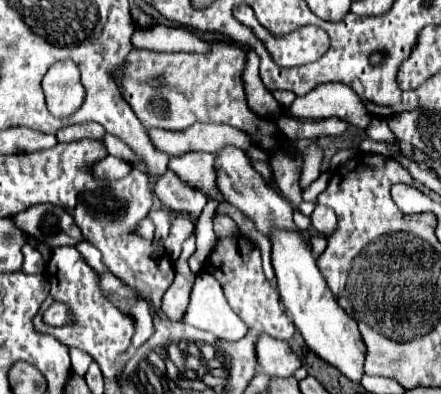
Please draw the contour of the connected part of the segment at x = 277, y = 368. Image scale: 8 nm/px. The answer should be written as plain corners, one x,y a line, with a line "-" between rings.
261,333
257,337
255,355
257,355
257,363
263,367
267,375
291,377
301,367
301,361
291,351
287,341
275,339
267,333

